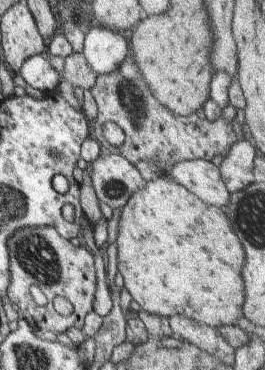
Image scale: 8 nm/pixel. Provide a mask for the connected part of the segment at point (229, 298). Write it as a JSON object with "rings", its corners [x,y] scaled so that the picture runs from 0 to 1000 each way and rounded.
{"rings":[[[596,478],[494,524],[460,562],[445,603],[445,646],[434,654],[445,741],[468,751],[468,773],[532,841],[634,862],[668,849],[815,886],[891,876],[917,851],[909,832],[925,814],[906,749],[921,689],[838,562],[762,546],[653,486]]]}

